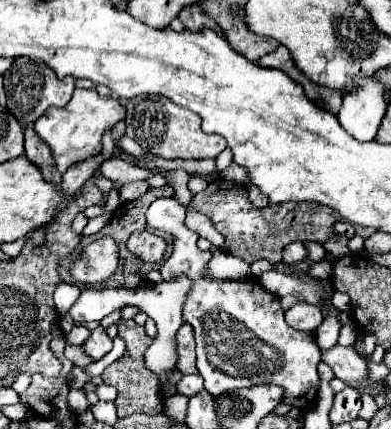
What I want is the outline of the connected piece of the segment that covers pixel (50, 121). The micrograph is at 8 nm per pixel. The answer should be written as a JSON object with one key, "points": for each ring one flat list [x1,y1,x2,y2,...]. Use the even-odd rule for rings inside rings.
{"points":[[75,89,69,105,49,107,35,121,35,131,51,147,57,169,65,173,69,165,99,155,103,151,103,143,101,143,103,133,115,127,123,119,125,119,125,107,119,103,119,99,103,97,95,89]]}

